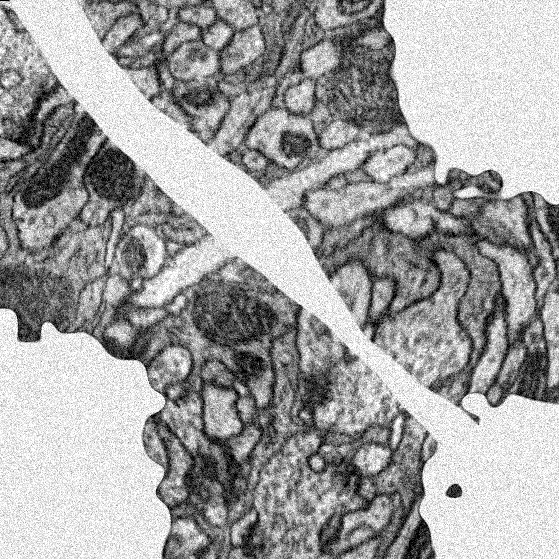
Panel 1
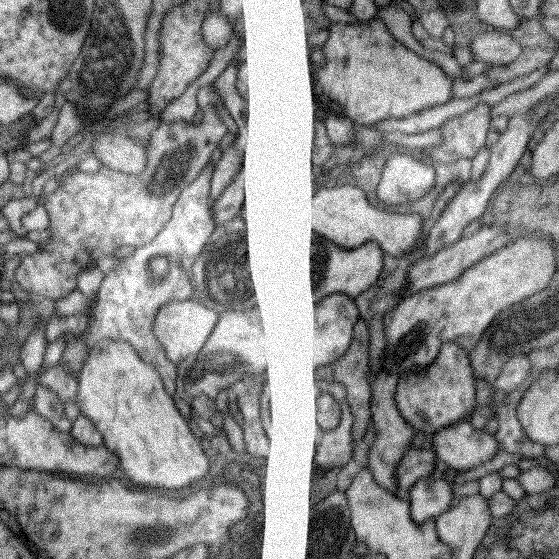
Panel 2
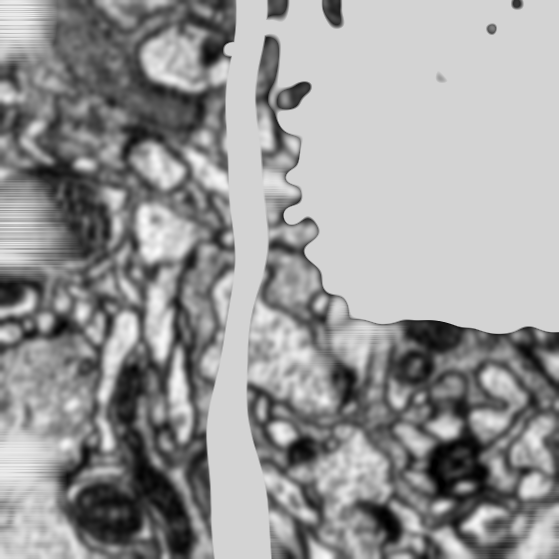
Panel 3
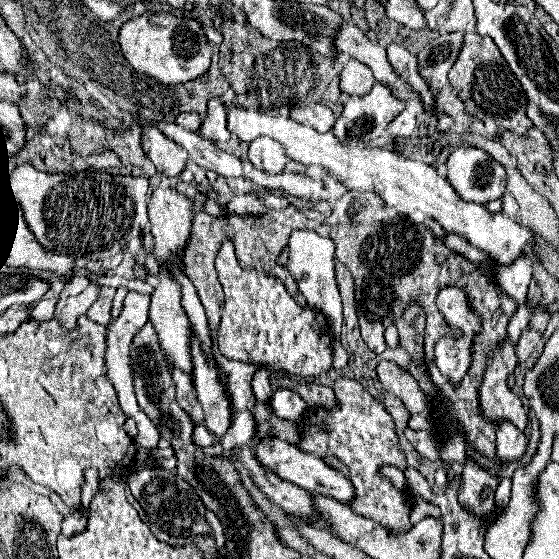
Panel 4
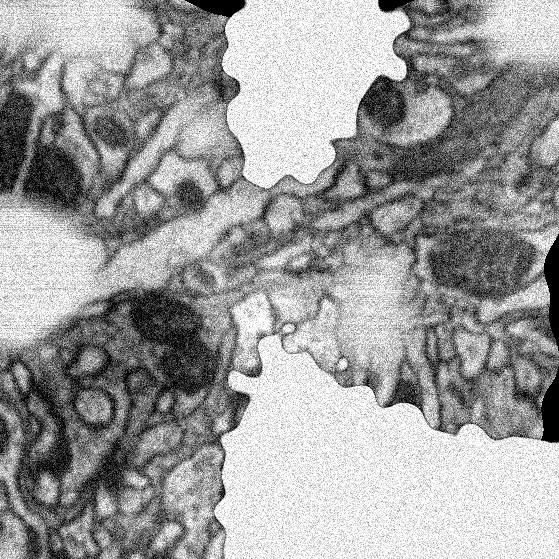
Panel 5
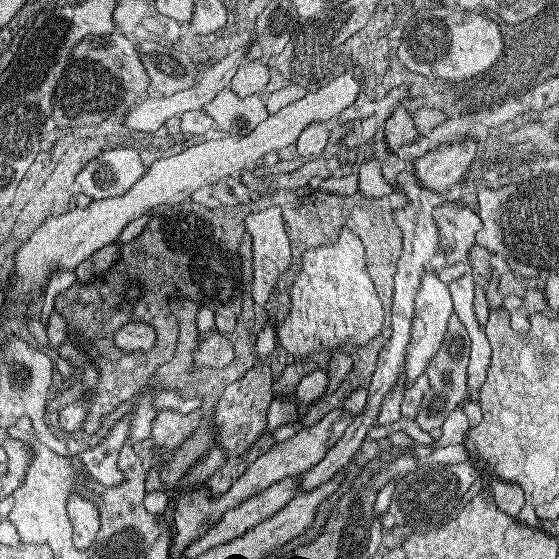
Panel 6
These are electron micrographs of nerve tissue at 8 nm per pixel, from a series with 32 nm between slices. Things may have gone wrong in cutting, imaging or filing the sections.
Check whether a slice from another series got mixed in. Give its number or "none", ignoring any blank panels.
2

